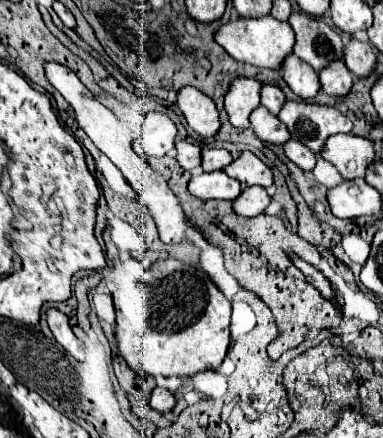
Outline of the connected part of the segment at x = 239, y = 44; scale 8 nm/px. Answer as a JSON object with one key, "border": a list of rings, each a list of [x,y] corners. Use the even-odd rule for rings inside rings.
{"border":[[[272,16],[266,18],[238,18],[230,20],[216,32],[216,42],[238,62],[246,62],[258,68],[282,70],[282,62],[292,54],[294,30],[288,22],[276,22]]]}

